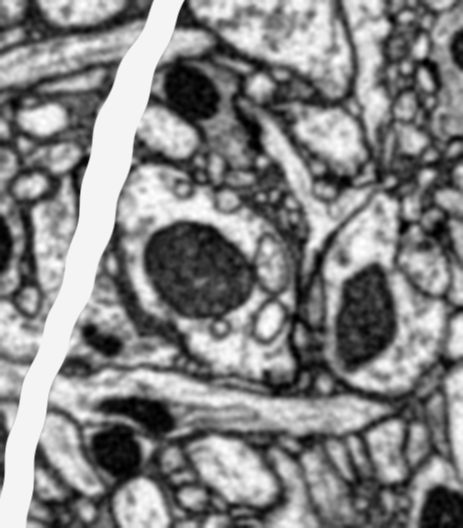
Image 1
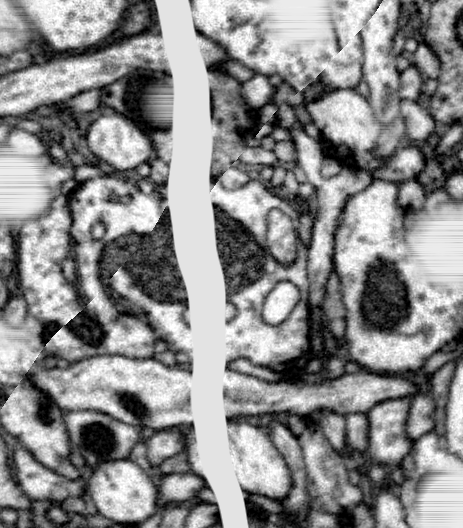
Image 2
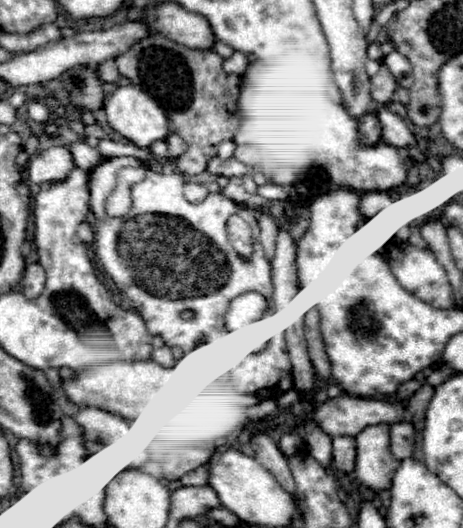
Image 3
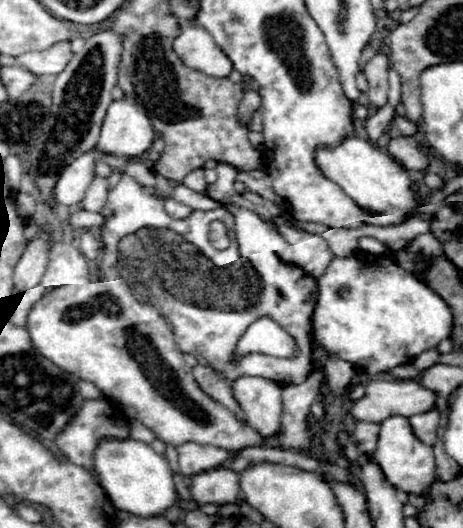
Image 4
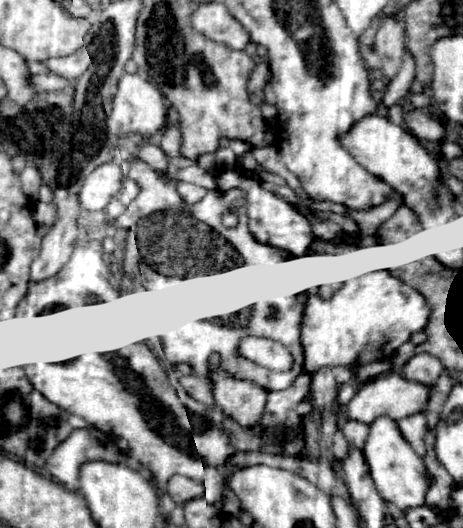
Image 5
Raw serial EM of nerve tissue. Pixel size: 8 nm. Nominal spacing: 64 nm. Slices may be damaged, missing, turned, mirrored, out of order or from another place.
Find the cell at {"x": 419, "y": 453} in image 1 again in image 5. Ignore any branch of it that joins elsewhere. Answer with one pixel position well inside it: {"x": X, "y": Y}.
{"x": 414, "y": 431}

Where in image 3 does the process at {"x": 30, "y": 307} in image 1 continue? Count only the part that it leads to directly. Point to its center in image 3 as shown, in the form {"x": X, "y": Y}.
{"x": 34, "y": 280}

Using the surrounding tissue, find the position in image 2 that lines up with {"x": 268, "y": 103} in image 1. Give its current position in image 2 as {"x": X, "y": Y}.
{"x": 260, "y": 106}

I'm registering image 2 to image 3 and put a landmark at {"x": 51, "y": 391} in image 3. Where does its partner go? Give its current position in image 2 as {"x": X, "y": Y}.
{"x": 51, "y": 389}

